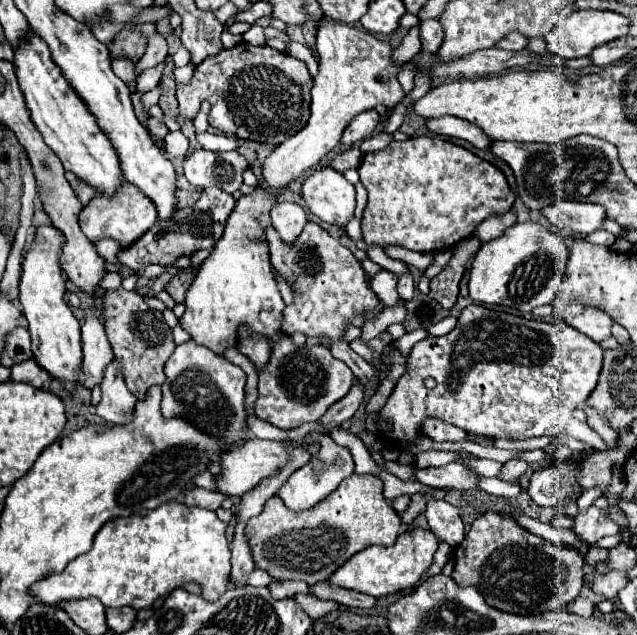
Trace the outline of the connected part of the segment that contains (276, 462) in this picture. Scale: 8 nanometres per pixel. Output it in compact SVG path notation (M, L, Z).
M249 438L249 440L245 440L245 446L241 444L241 446L235 446L227 452L223 452L221 454L221 474L215 478L217 492L221 492L225 496L241 496L241 494L249 492L255 484L259 484L261 478L279 470L289 460L291 450L293 448L287 442Z

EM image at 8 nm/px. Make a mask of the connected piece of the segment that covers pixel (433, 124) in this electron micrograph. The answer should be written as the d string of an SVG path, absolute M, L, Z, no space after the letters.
M441 116L437 120L427 120L427 128L433 134L439 136L449 136L449 138L461 138L467 140L469 144L473 144L479 150L489 150L491 146L491 138L485 136L481 132L481 128L477 128L475 124L469 124L461 118L453 118L453 116Z

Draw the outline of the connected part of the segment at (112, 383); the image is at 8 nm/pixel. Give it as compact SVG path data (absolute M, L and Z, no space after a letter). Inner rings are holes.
M109 362L101 390L103 398L97 404L97 416L101 416L107 424L129 424L137 398L127 390L123 374L115 362Z

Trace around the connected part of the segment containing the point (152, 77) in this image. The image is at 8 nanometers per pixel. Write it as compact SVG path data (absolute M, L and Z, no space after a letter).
M159 62L157 66L145 70L141 74L141 78L137 80L137 92L149 92L149 90L153 90L159 84L161 76L163 76L163 68L165 68L165 62Z

